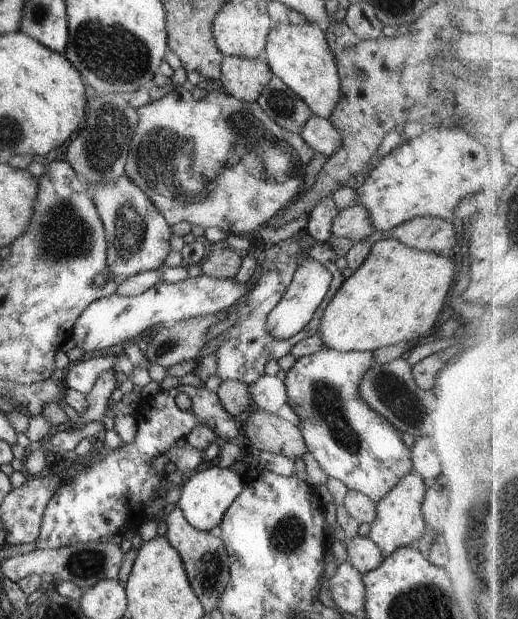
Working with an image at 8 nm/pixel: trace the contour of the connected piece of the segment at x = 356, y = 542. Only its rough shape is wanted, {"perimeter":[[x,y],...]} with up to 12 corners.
{"perimeter":[[369,537],[345,542],[349,563],[362,574],[385,558]]}

